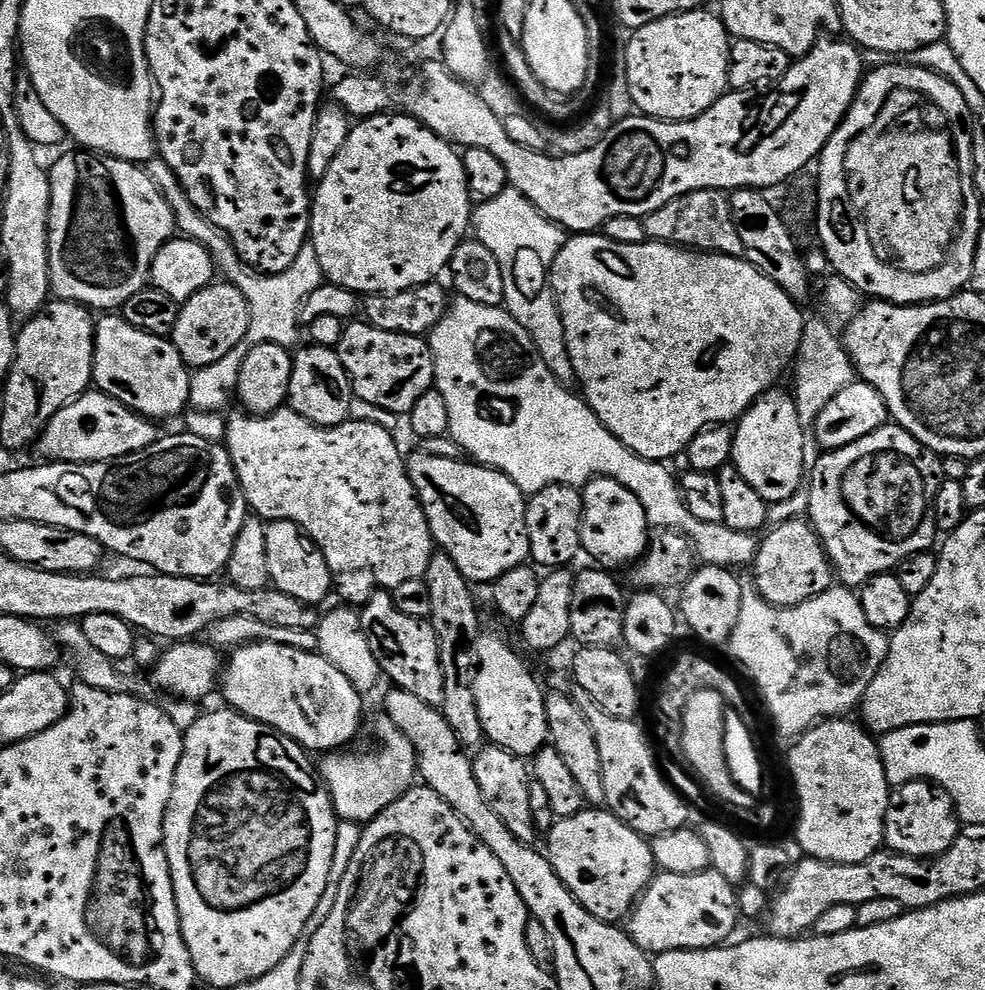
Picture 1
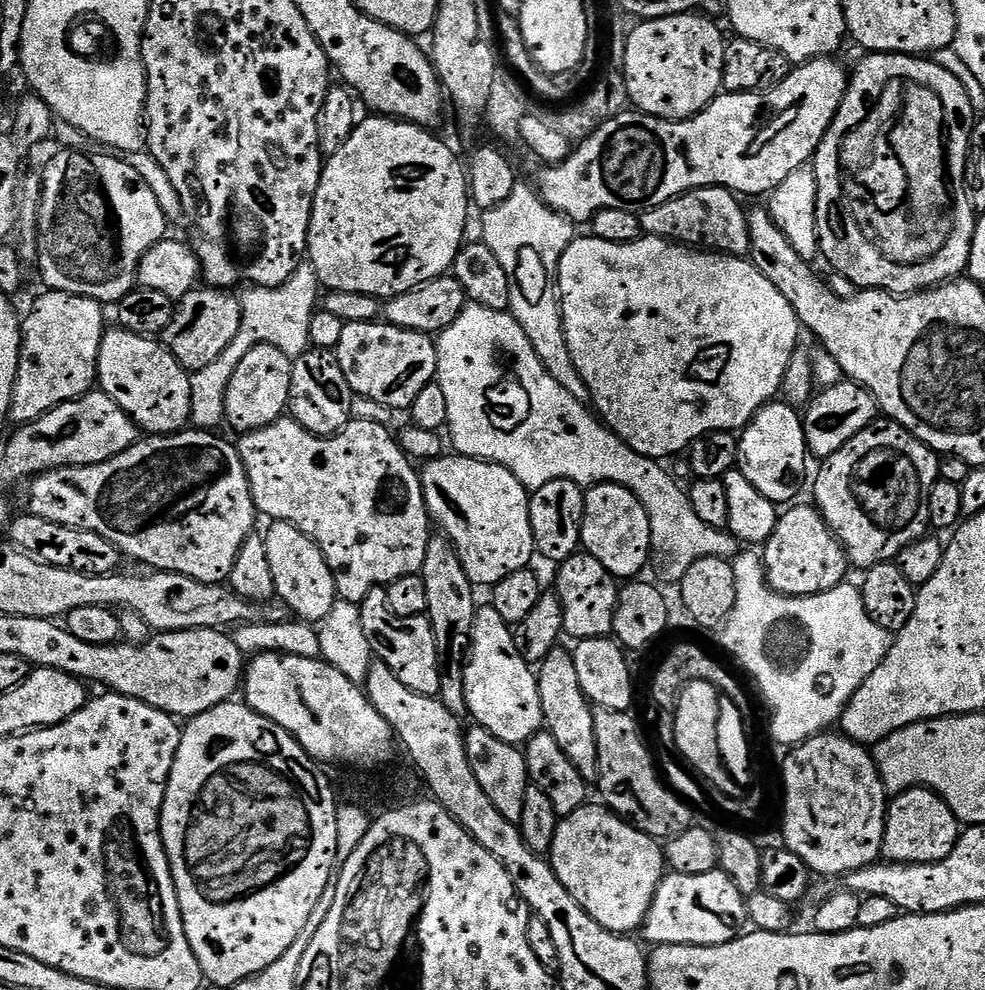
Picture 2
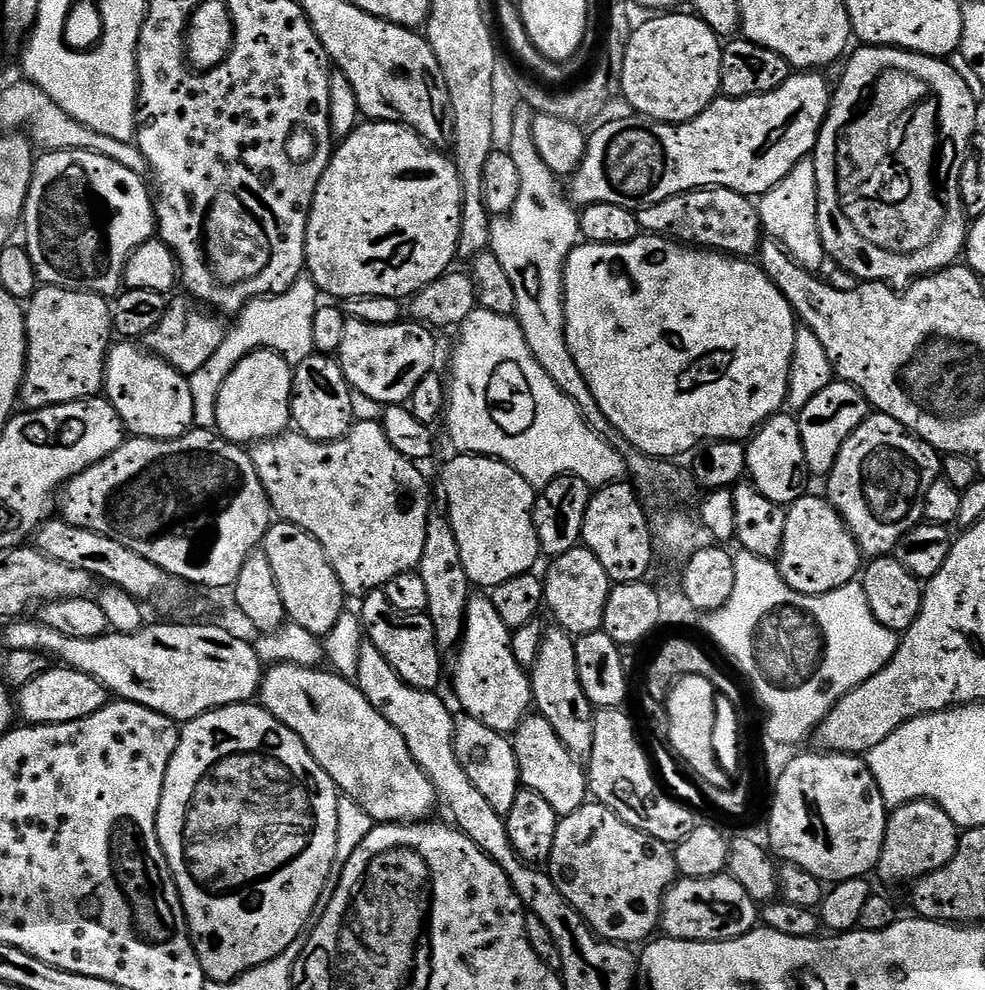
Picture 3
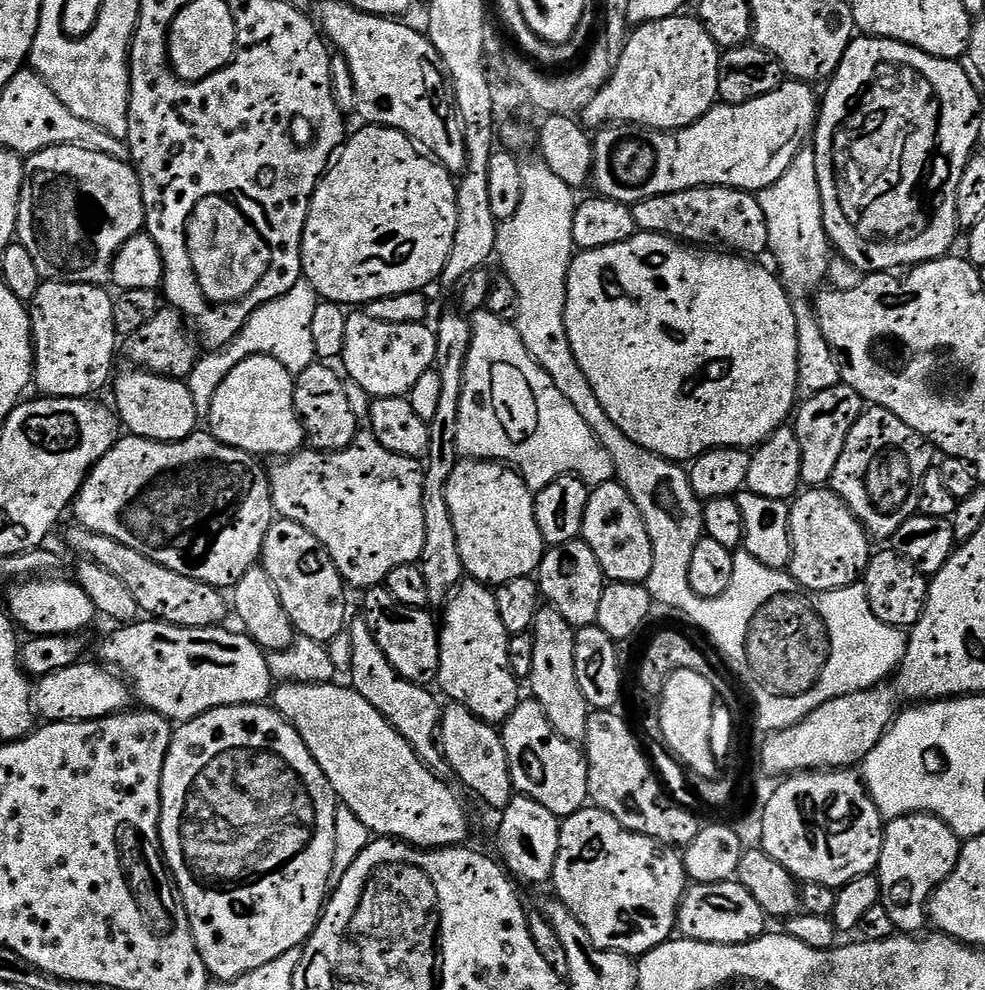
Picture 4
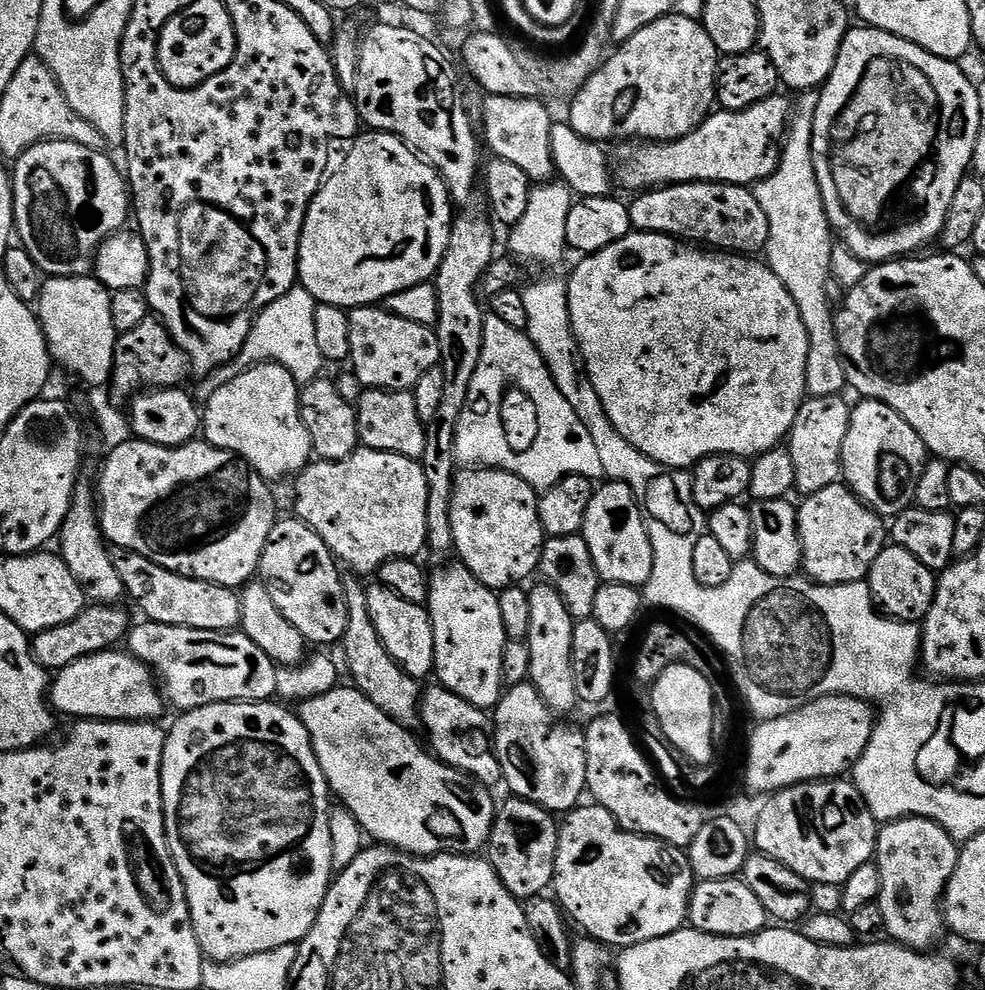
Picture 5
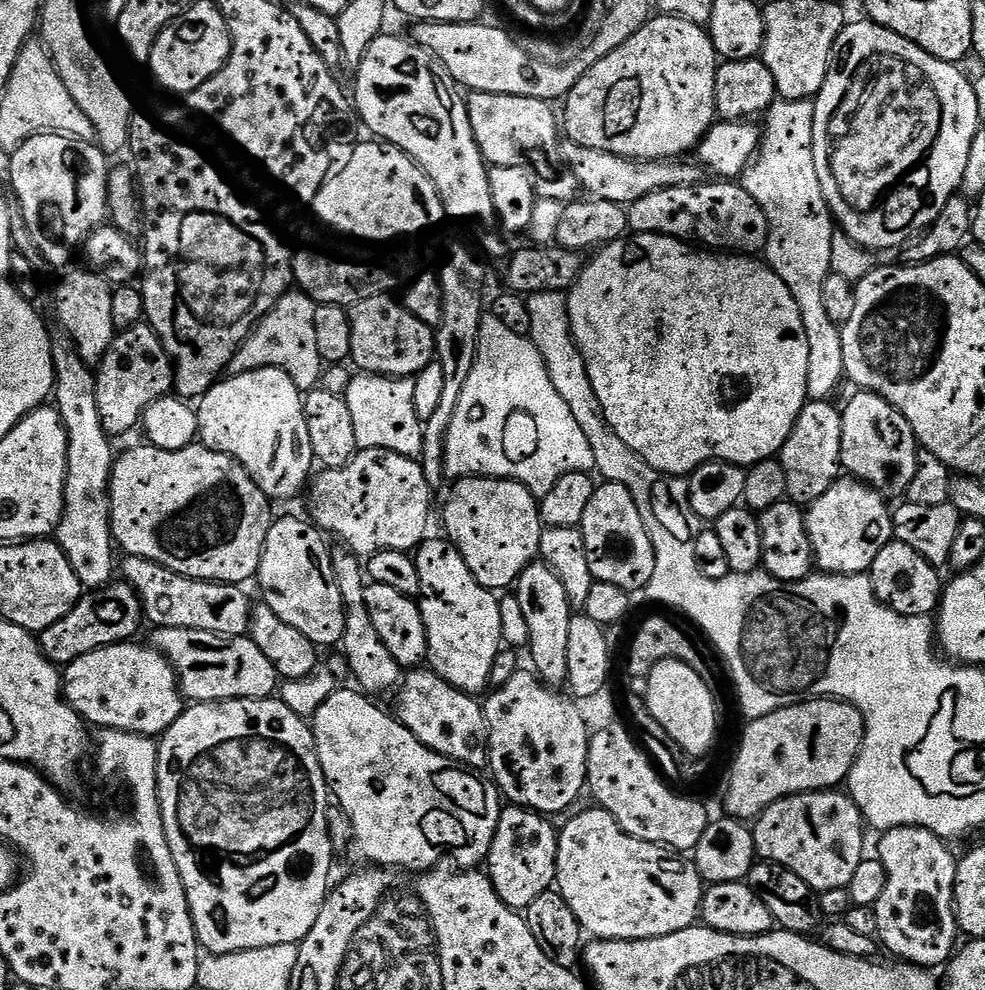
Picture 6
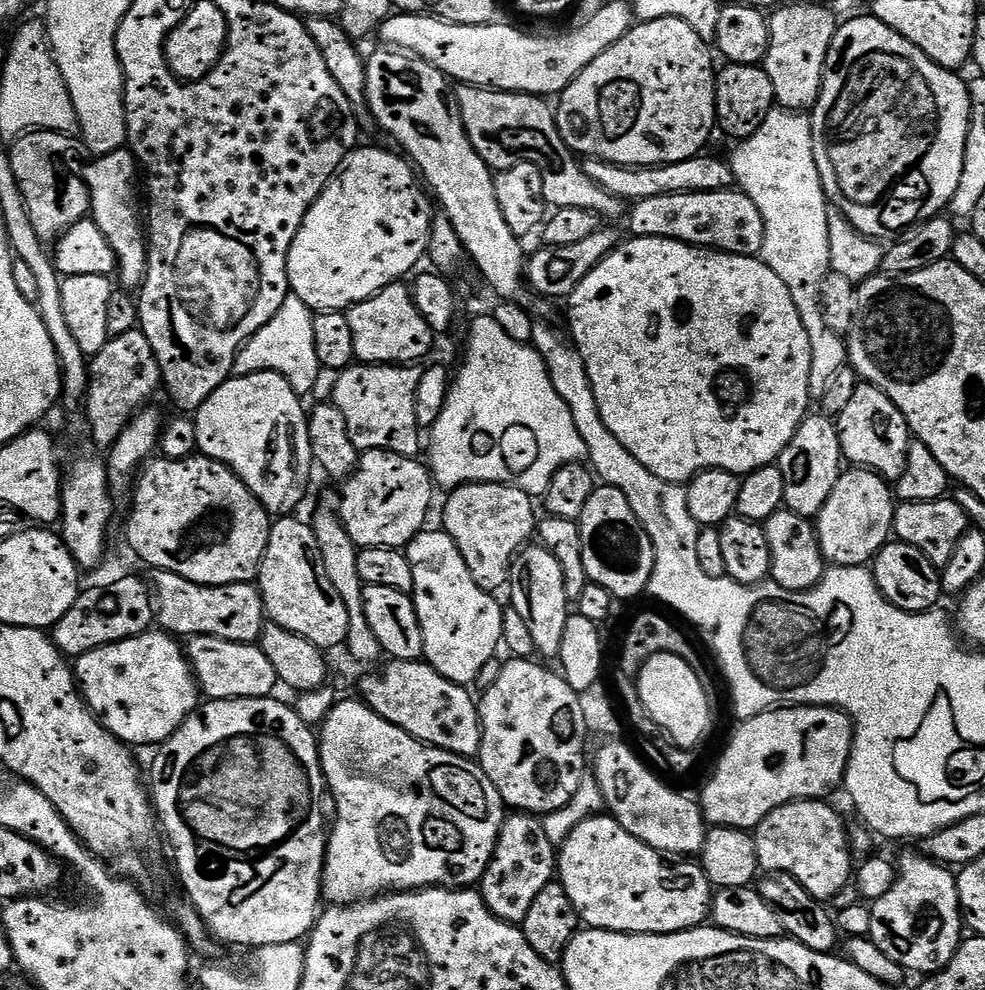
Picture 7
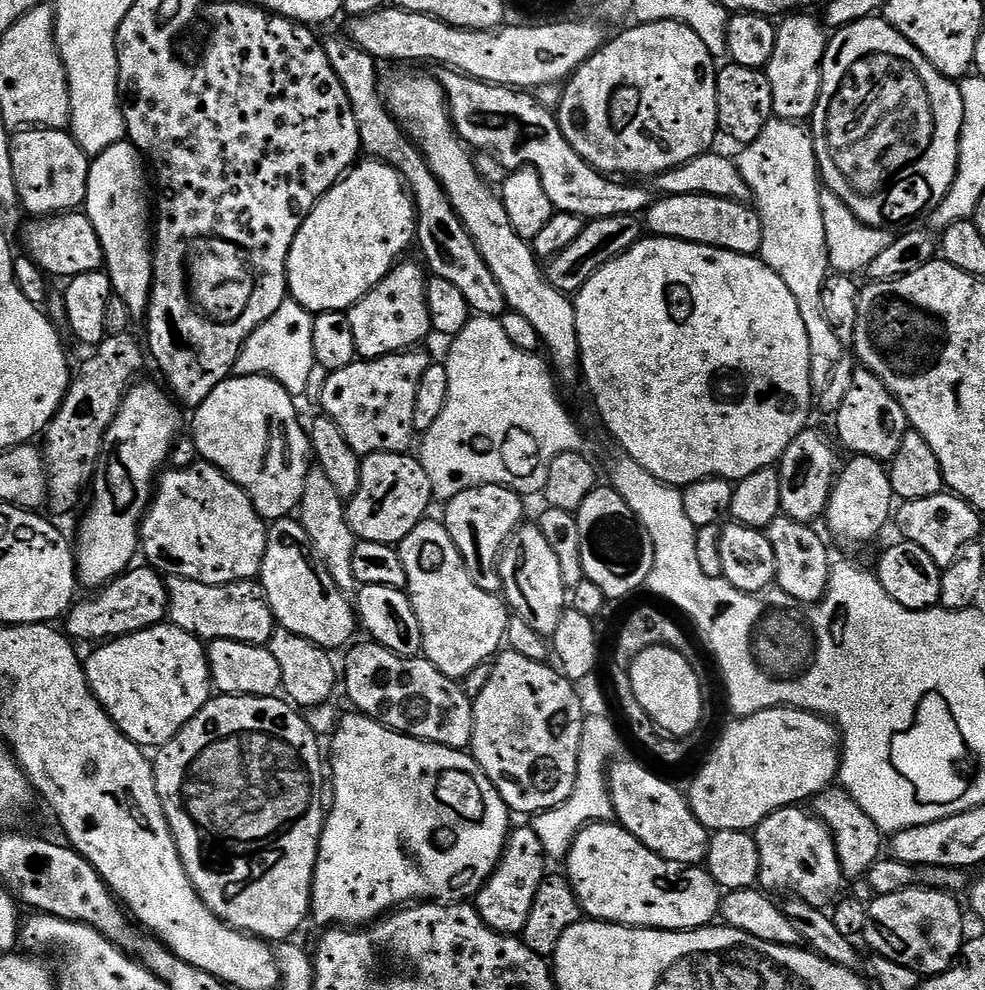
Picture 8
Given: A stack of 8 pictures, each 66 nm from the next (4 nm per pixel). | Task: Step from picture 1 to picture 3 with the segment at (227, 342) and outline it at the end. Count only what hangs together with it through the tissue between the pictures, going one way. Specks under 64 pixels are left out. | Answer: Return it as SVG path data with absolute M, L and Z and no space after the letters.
M180 294L177 300L169 299L166 314L162 314L162 322L158 322L158 326L154 326L150 334L142 337L143 347L165 360L170 366L174 366L174 370L178 370L182 375L192 376L198 370L202 370L202 366L210 362L214 350L222 346L226 335L226 324L219 319L223 320L219 315L209 314L191 296Z

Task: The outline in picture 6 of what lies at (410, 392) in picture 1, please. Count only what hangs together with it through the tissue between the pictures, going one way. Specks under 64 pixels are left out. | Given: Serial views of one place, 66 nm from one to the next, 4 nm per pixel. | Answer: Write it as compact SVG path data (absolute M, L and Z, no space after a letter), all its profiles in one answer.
M365 295L351 305L350 318L350 357L351 363L357 364L360 372L369 372L372 376L395 376L397 378L415 378L428 364L433 363L436 354L436 334L434 329L418 322L410 310L404 308L395 295Z

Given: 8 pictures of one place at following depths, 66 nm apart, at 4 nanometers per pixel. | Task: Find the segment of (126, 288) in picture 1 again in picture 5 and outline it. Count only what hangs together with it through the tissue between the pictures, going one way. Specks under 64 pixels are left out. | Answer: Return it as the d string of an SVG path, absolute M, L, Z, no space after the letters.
M44 140L41 144L30 146L14 161L14 167L11 169L12 177L12 214L14 217L14 232L18 237L19 243L34 258L34 262L40 267L45 277L49 276L87 276L96 267L96 253L99 252L103 244L125 227L124 224L130 220L130 189L123 171L116 169L114 161L104 152L95 152L86 146L78 146L69 140Z

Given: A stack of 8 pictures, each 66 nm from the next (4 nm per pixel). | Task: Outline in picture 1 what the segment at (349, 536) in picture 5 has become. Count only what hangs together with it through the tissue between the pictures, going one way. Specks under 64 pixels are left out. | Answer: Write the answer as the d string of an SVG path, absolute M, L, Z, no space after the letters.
M287 406L266 416L236 410L228 424L226 447L249 509L265 522L289 520L299 526L326 558L335 595L352 606L363 606L376 592L394 590L402 582L423 580L434 551L424 507L416 497L405 457L400 457L394 437L370 421L348 419L345 424L323 428Z

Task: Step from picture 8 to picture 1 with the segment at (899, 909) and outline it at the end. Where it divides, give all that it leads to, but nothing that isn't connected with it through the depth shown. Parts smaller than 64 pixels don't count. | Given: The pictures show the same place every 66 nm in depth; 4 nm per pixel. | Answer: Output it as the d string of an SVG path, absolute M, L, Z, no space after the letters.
M911 780L899 785L888 797L888 809L884 819L884 844L891 851L907 856L941 856L954 842L954 838L960 833L962 821L956 814L956 804L950 798L950 794L939 784L930 780Z

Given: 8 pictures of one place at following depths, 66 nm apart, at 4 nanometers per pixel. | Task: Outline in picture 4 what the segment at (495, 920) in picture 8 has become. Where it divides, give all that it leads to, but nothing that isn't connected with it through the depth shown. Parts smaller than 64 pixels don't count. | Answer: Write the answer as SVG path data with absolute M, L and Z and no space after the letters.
M513 795L512 800L499 813L500 825L496 828L496 848L500 851L498 860L506 869L509 877L521 880L524 884L545 884L547 885L552 879L554 862L558 858L558 842L560 841L561 817L554 815L542 802L534 802L534 798Z

